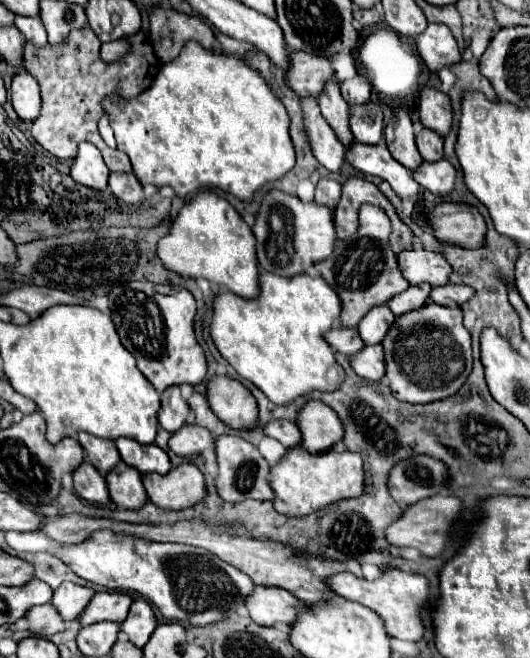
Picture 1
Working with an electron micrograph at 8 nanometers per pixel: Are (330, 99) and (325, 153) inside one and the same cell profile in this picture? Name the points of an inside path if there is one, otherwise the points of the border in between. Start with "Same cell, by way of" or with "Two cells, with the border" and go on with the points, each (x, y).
Two cells, with the border (318, 99), (323, 118), (336, 132), (337, 138), (347, 150)

